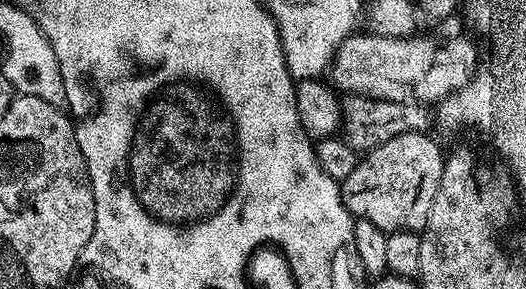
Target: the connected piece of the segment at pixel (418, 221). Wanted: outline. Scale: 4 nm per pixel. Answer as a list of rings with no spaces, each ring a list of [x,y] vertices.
[[[422,131],[402,133],[402,137],[394,137],[390,141],[386,141],[386,145],[378,145],[373,151],[367,152],[367,154],[357,162],[356,168],[353,169],[353,172],[340,183],[340,196],[342,197],[342,201],[346,205],[348,212],[350,212],[356,219],[370,221],[370,225],[378,225],[378,229],[382,229],[389,233],[394,231],[423,232],[424,228],[428,225],[430,213],[434,209],[434,197],[438,197],[438,189],[440,188],[442,173],[444,172],[444,164],[446,162],[446,155],[443,155],[443,153],[440,152],[439,145],[436,144],[430,136],[431,134]]]

